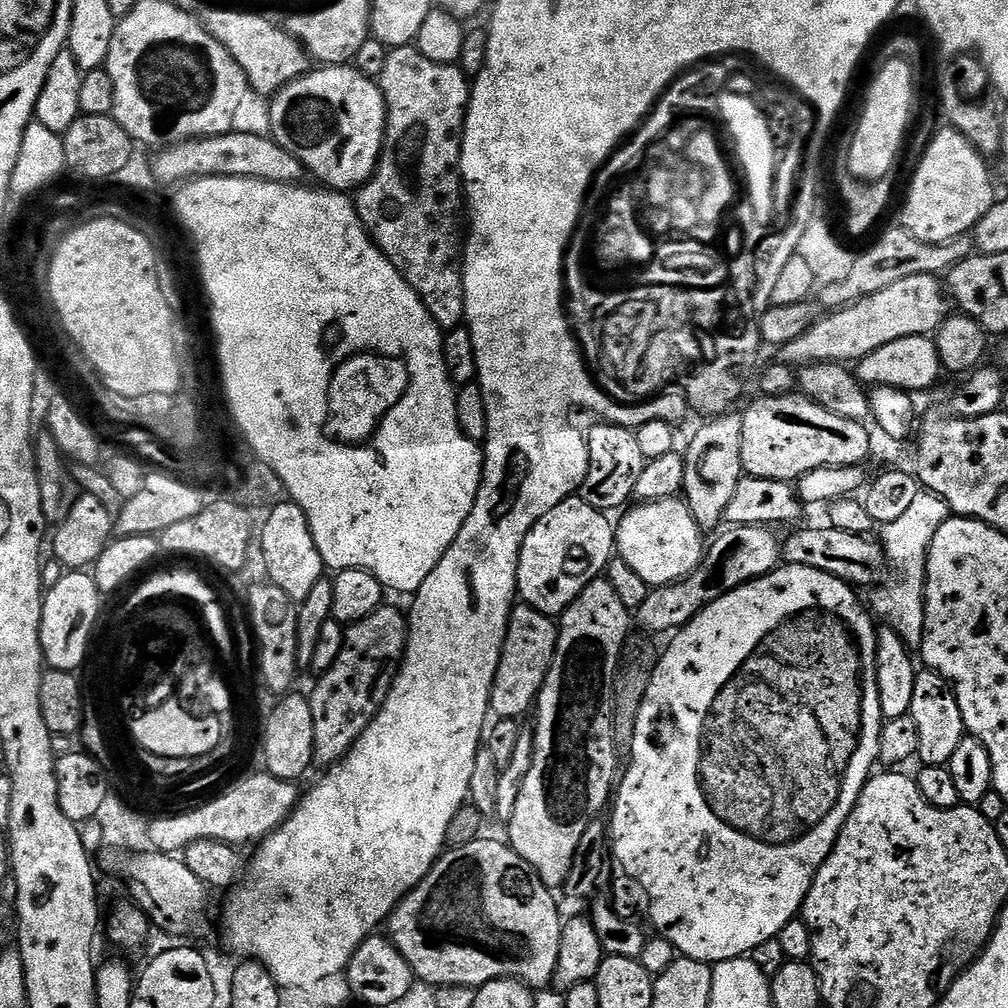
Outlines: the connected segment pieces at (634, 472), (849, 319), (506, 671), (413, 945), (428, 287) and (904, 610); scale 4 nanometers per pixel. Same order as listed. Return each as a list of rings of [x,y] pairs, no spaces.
[[[596,423],[600,424],[594,425],[586,432],[588,465],[578,495],[582,502],[608,514],[611,513],[611,508],[623,509],[624,502],[633,497],[638,474],[642,474],[646,461],[642,450],[638,450],[638,438],[633,429],[623,428],[621,424]]]
[[[914,274],[914,278],[902,278],[902,282],[894,282],[886,286],[886,290],[878,290],[878,294],[870,294],[848,305],[847,308],[829,311],[821,320],[819,317],[812,323],[810,330],[802,334],[802,338],[794,338],[794,342],[786,342],[786,346],[778,349],[778,360],[779,363],[793,366],[822,363],[848,366],[874,354],[874,350],[882,350],[886,342],[898,342],[898,338],[910,338],[911,336],[932,336],[939,330],[940,323],[946,319],[949,312],[950,300],[946,295],[945,285],[935,276]]]
[[[527,606],[513,607],[492,687],[490,708],[497,717],[520,718],[527,708],[529,711],[535,705],[556,653],[557,635],[558,624],[553,617],[544,616],[538,610]]]
[[[479,838],[468,845],[458,845],[457,848],[449,847],[447,851],[441,855],[440,859],[430,870],[430,874],[426,874],[426,878],[422,878],[422,882],[417,888],[406,896],[402,903],[392,911],[392,915],[386,921],[387,935],[390,937],[391,944],[400,952],[402,958],[411,966],[412,972],[417,981],[424,981],[435,986],[443,986],[446,988],[470,988],[477,989],[481,984],[486,982],[494,982],[495,980],[516,980],[520,984],[527,984],[533,990],[544,988],[547,984],[553,983],[556,967],[558,966],[558,946],[560,945],[560,929],[562,927],[562,915],[556,909],[556,900],[553,889],[548,888],[539,880],[528,867],[522,857],[512,849],[507,843],[499,844],[496,840],[485,840]]]
[[[409,46],[389,51],[378,83],[388,107],[388,125],[384,128],[384,148],[376,173],[355,193],[356,213],[384,257],[420,295],[436,325],[441,330],[458,328],[465,323],[466,310],[462,263],[466,243],[466,197],[460,179],[460,155],[470,80],[456,64],[430,62],[430,58]]]
[[[920,490],[910,508],[903,511],[900,518],[883,525],[879,529],[879,543],[884,549],[887,567],[896,577],[892,581],[881,583],[875,589],[870,608],[877,617],[881,616],[883,623],[900,635],[909,649],[919,649],[924,640],[924,579],[926,578],[926,562],[928,547],[942,522],[947,520],[950,513],[946,502],[932,492]]]

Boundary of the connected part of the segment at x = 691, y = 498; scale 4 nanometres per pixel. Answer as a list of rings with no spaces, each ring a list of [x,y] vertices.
[[[736,410],[726,412],[722,416],[705,419],[701,423],[704,425],[693,434],[688,449],[683,449],[684,486],[682,499],[687,504],[701,533],[709,534],[708,532],[712,531],[715,533],[721,527],[732,492],[745,475],[741,454],[743,421],[743,415]]]

